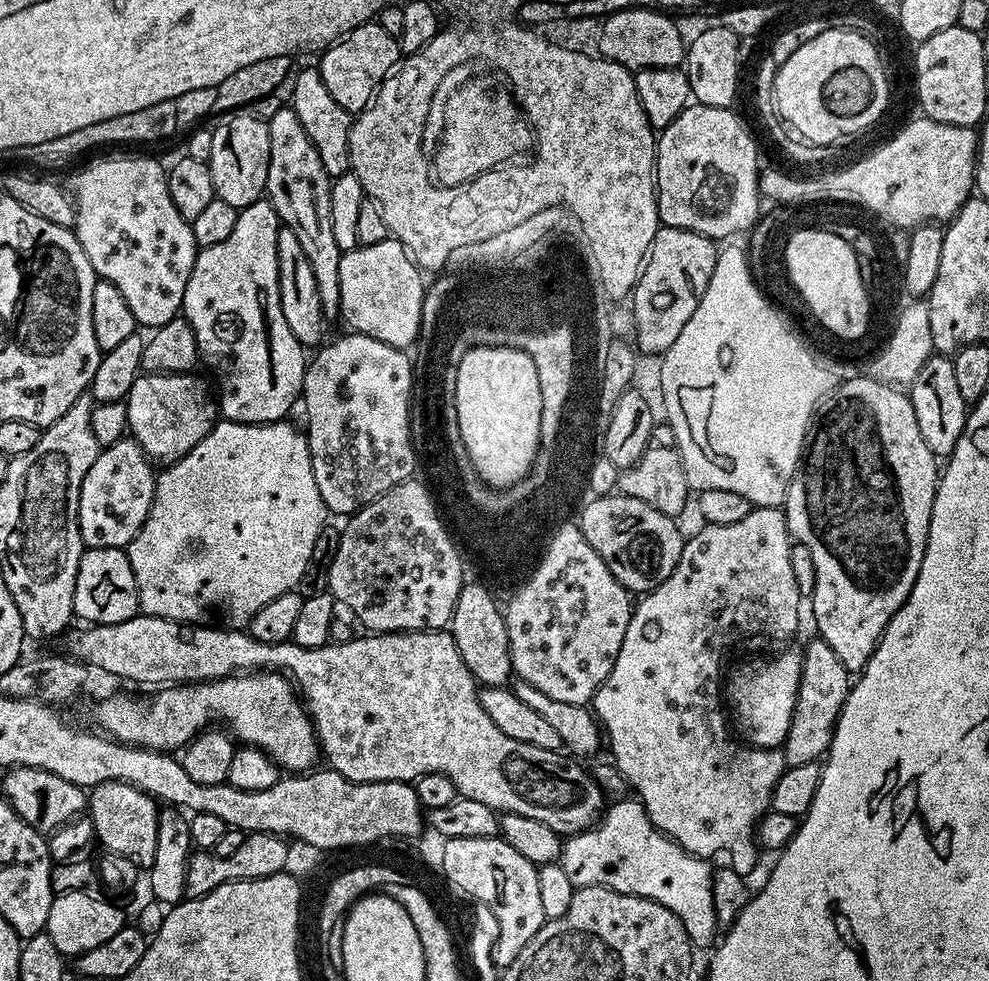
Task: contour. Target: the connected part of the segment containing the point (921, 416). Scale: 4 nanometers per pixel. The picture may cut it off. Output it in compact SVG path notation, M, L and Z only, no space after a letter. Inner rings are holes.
M944 354L929 356L922 370L918 370L918 374L912 380L910 395L914 406L914 418L918 418L918 430L922 430L926 446L930 446L937 458L951 456L969 414L966 402L958 390L958 382L954 379L951 359Z

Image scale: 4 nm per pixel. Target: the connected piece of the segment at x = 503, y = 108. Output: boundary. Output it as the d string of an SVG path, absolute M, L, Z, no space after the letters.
M491 74L492 76L476 76L473 80L468 80L452 97L448 100L448 105L444 108L444 144L441 146L438 156L435 160L434 158L434 176L441 185L444 186L464 186L467 185L474 178L472 172L480 172L480 168L488 168L488 164L497 165L498 163L506 163L510 160L512 155L521 155L528 148L531 149L534 144L534 133L528 123L524 118L524 113L519 104L516 103L507 83L499 75Z

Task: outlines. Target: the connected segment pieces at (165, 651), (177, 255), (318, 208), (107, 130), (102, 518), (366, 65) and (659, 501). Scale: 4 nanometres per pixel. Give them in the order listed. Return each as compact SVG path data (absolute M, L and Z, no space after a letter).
M137 614L134 618L126 618L122 622L114 622L113 624L96 622L91 626L84 626L84 629L77 634L76 641L73 642L70 652L89 669L95 670L97 668L100 672L109 672L112 676L121 676L124 680L133 680L136 684L156 684L152 686L198 684L206 680L220 680L224 676L247 674L253 670L271 670L287 674L294 681L295 687L307 707L308 714L312 717L312 727L316 729L316 738L320 742L323 759L325 761L328 759L327 767L333 772L342 774L355 784L394 782L395 780L415 782L417 778L426 774L446 774L446 778L450 778L450 782L454 782L460 796L474 798L474 802L483 802L498 814L513 812L514 814L522 814L522 818L535 818L538 822L550 826L550 830L561 834L575 834L586 831L593 821L601 815L602 809L605 807L606 794L600 789L600 785L597 784L596 777L592 775L591 771L587 767L583 768L580 765L583 763L577 762L560 752L538 750L538 746L518 742L518 738L510 738L506 734L502 734L502 730L498 730L498 726L494 726L494 722L490 722L490 714L486 714L486 710L482 710L476 679L470 674L470 670L466 670L466 662L462 662L462 654L458 654L458 646L454 642L451 631L364 634L361 640L348 640L345 644L329 642L320 648L303 648L291 642L282 644L258 642L258 638L248 635L247 631L233 630L228 626L207 628L208 626L204 622L181 622L170 618Z
M116 156L113 160L96 160L85 172L77 174L74 199L74 231L78 242L82 250L86 250L86 258L90 258L90 266L97 277L118 286L122 298L126 298L126 306L130 306L130 311L134 313L137 325L141 329L155 330L181 315L186 282L190 282L198 249L191 223L178 214L178 206L174 206L174 198L170 198L165 165L148 156Z
M283 106L268 120L270 134L270 170L266 174L264 191L266 199L272 203L278 214L281 225L290 230L298 238L302 250L306 250L306 258L310 258L310 266L314 270L314 278L318 281L318 298L322 298L322 310L325 317L340 316L340 291L338 290L338 266L342 255L338 241L334 238L332 219L330 218L330 186L333 177L326 174L326 166L322 166L322 158L318 158L318 150L314 150L314 142L306 135L298 114L290 106Z
M175 100L154 102L154 106L146 106L146 110L134 110L134 114L118 114L118 118L106 118L106 122L82 126L82 130L74 130L74 134L62 134L62 138L54 138L38 146L22 146L18 149L18 156L32 164L52 164L55 160L68 160L71 156L80 156L91 148L102 147L103 144L152 144L155 140L177 135L175 104Z
M125 438L103 449L100 457L94 462L94 466L90 466L90 470L82 482L78 502L78 526L85 548L127 549L129 542L134 539L140 527L148 520L148 511L156 493L156 477L157 473L154 471L152 461L136 445L135 440Z
M369 22L347 32L341 40L319 53L318 67L322 82L326 82L326 90L330 90L334 102L338 102L342 110L359 114L372 103L380 83L392 75L401 59L399 39L386 34L378 22Z
M666 422L655 425L650 434L650 442L646 442L646 450L642 458L634 466L623 469L620 473L619 491L630 498L638 498L638 502L646 502L646 506L654 506L662 514L676 518L684 507L689 507L690 489L684 460L676 447L676 435Z

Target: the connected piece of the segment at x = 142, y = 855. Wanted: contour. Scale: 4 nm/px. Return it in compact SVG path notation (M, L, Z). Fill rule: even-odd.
M117 780L100 783L89 793L88 817L95 828L97 841L122 856L121 859L128 858L144 868L150 868L156 856L159 811L153 797L132 784L120 783Z

